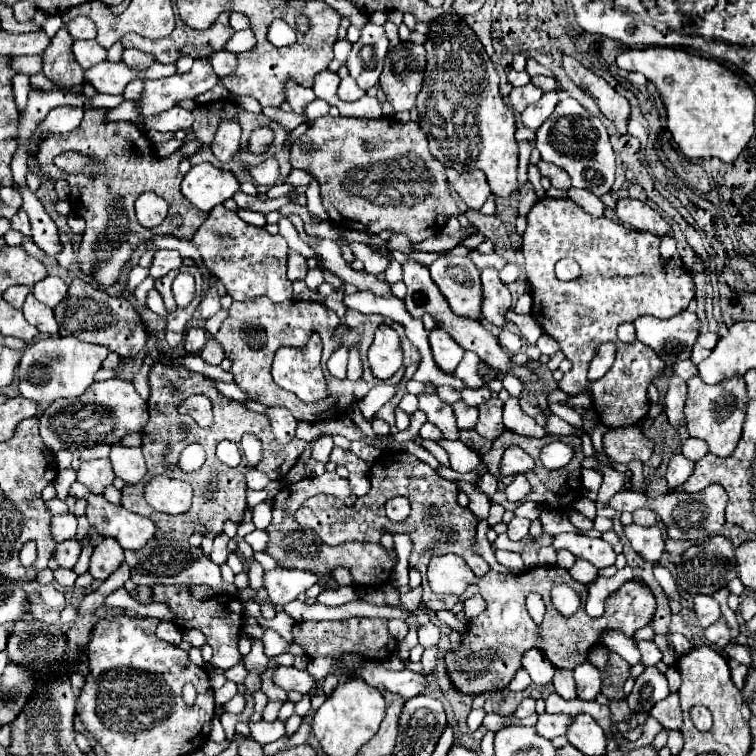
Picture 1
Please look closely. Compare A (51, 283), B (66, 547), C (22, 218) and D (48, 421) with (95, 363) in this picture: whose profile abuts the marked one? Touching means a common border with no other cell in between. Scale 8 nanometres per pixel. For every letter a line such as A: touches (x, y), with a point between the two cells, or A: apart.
A: apart
B: apart
C: apart
D: touches (70, 397)

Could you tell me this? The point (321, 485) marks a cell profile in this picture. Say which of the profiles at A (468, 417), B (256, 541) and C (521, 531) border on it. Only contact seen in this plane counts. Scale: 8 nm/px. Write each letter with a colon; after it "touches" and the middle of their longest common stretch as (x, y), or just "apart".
A: apart
B: touches (267, 540)
C: apart

